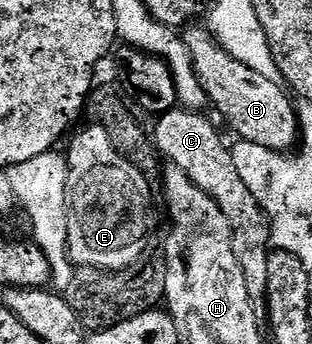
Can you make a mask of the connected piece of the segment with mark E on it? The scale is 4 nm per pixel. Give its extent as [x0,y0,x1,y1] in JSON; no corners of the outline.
[66,122,152,268]

